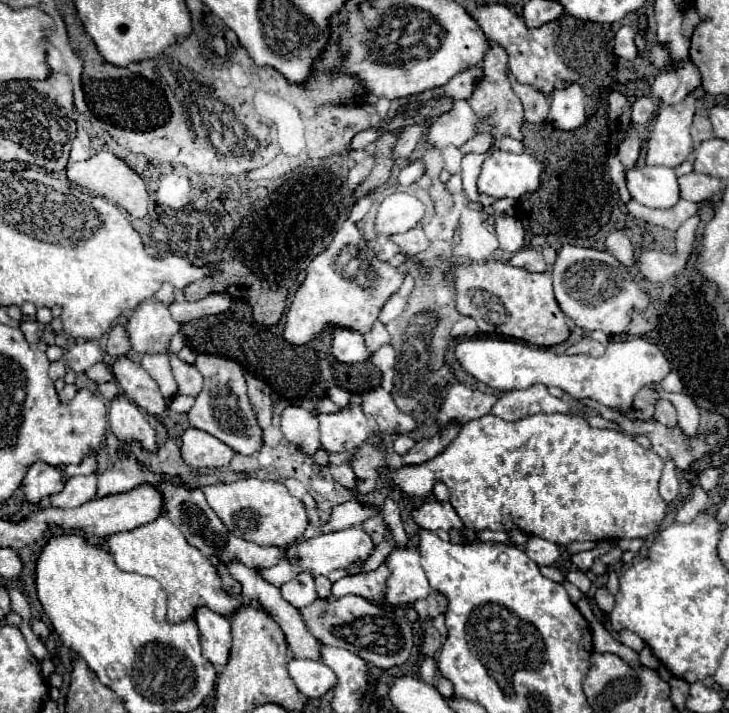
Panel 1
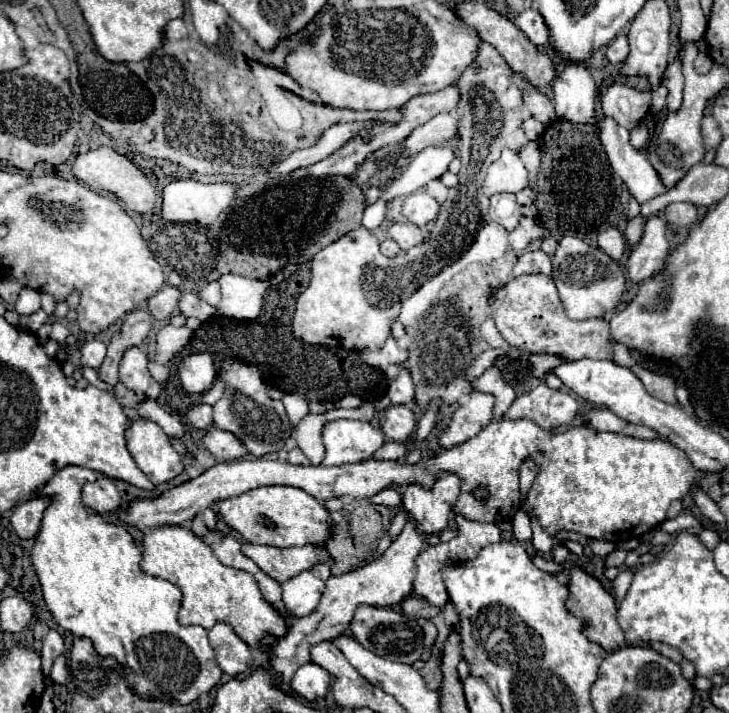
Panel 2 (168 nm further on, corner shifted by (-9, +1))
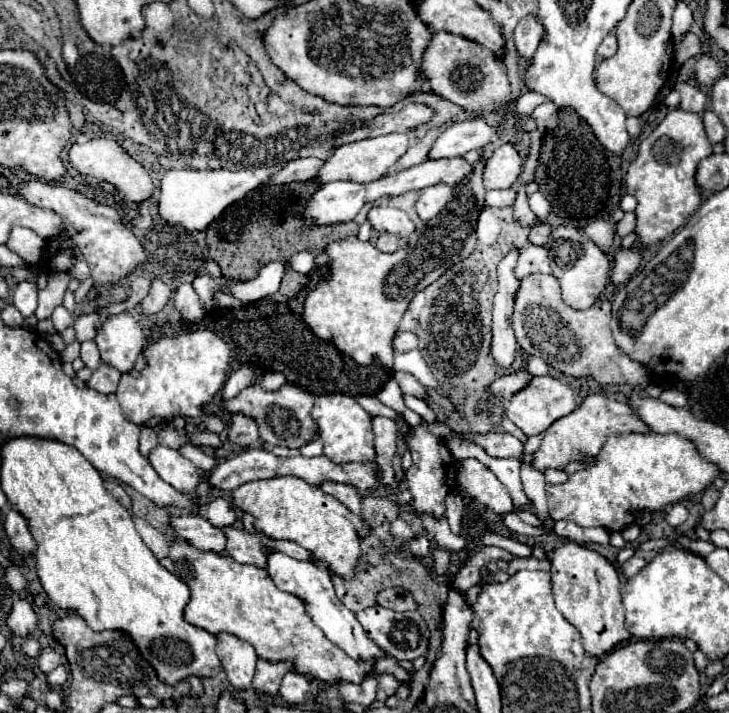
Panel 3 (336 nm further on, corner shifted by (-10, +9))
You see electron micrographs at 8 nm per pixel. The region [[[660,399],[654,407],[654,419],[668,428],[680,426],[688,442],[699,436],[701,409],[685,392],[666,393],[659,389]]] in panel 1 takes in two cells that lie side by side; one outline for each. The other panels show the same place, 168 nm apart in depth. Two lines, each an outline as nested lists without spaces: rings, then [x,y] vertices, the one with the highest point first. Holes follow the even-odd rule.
[[[659,389],[660,398],[670,401],[677,411],[677,426],[680,426],[682,433],[688,442],[699,436],[699,423],[701,409],[696,406],[693,399],[685,392],[666,393]]]
[[[660,398],[656,402],[654,412],[653,420],[658,421],[658,423],[668,428],[677,427],[677,411],[670,401]]]

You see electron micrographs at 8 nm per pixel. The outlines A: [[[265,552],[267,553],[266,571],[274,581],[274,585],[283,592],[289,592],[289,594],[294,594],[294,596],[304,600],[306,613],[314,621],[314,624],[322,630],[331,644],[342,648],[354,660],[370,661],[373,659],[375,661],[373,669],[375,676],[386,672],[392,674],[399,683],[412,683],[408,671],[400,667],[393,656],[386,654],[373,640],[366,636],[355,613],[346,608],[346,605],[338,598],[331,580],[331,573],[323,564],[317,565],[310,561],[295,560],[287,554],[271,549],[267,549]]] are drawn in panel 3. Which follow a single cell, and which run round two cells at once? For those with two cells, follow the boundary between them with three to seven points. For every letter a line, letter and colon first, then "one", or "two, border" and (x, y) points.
A: one

